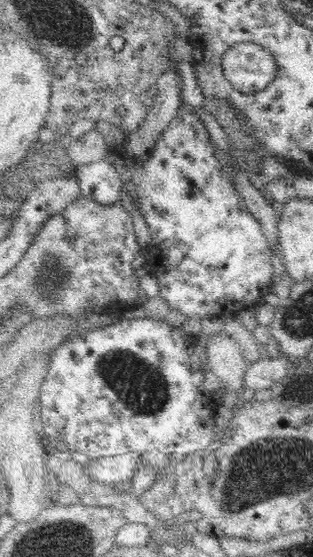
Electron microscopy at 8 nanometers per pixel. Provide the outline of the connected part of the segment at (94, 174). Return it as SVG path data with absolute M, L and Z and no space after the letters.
M106 158L91 164L74 167L78 178L80 194L103 205L121 202L123 181L115 166Z

